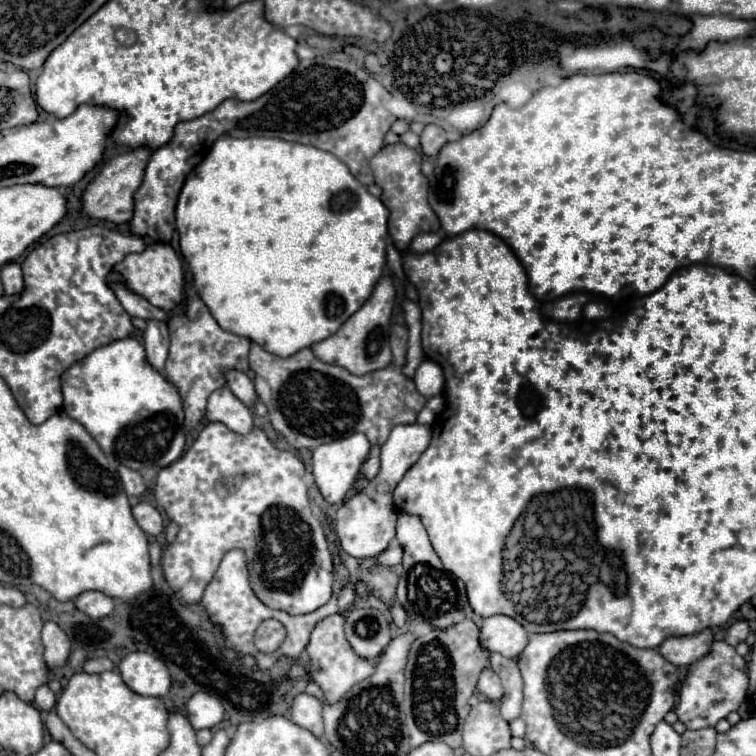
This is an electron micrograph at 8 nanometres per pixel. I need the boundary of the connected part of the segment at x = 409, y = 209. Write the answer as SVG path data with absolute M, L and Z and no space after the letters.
M404 143L386 145L370 159L374 181L376 181L376 185L382 187L380 199L390 211L388 231L390 231L398 251L406 251L410 241L418 233L430 233L430 231L440 229L438 227L440 221L438 221L436 213L430 209L430 205L428 205L428 179L420 171L420 161L422 161L420 153L406 147Z

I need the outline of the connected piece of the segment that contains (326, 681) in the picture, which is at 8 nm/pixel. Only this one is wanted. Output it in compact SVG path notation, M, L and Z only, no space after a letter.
M340 613L324 617L312 629L312 635L310 635L310 641L306 647L308 657L310 657L310 677L320 685L320 689L324 693L324 701L328 705L338 703L354 685L358 685L360 681L364 681L366 677L370 677L376 671L376 665L372 661L354 653L354 649L350 647L348 639L344 635L344 623L346 623L346 617Z

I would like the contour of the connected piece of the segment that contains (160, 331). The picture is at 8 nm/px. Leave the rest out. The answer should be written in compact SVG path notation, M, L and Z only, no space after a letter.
M148 321L148 327L144 331L144 349L148 363L162 373L166 359L168 359L168 349L170 349L170 337L168 337L168 327L162 321Z

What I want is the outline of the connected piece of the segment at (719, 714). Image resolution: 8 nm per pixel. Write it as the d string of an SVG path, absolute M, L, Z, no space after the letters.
M714 641L710 653L698 659L688 667L688 677L684 679L680 693L676 715L686 725L686 729L702 729L706 725L716 725L720 719L728 717L730 711L736 711L746 697L748 689L748 667L744 657L736 653L732 645L726 641Z

